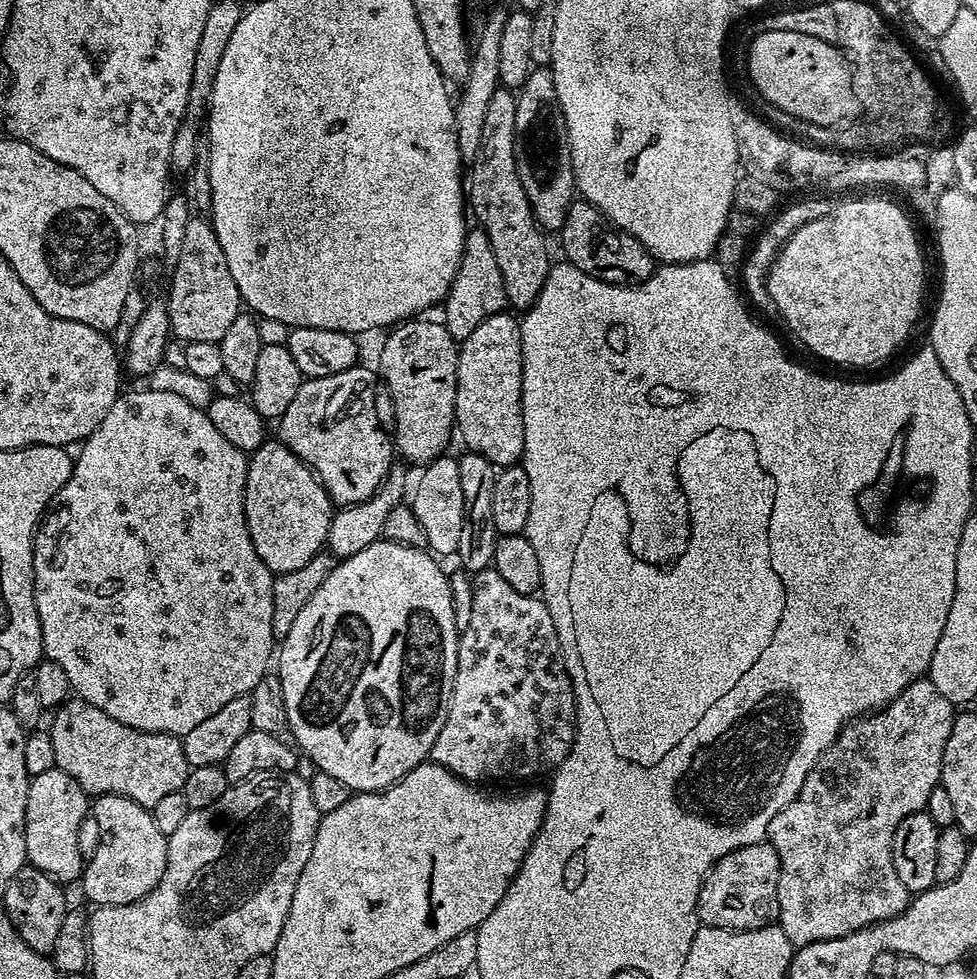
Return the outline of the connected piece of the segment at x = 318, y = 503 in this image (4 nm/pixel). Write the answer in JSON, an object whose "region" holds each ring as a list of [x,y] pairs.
{"region":[[[269,439],[257,452],[248,456],[244,513],[254,550],[258,550],[258,558],[266,562],[272,573],[299,570],[306,566],[306,562],[310,562],[310,558],[325,551],[333,511],[333,502],[328,497],[328,491],[320,485],[319,478],[285,444],[281,444],[279,439]]]}

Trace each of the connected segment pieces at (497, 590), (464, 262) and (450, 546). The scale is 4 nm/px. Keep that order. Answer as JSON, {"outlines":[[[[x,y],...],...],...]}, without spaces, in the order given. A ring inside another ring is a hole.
{"outlines":[[[[495,566],[483,568],[471,577],[473,588],[473,606],[471,607],[471,619],[466,630],[459,633],[456,645],[458,646],[458,662],[456,663],[456,677],[454,678],[454,690],[450,698],[450,710],[446,714],[446,722],[439,732],[438,738],[434,738],[431,763],[450,770],[460,780],[469,782],[496,782],[492,780],[524,780],[527,776],[540,776],[543,772],[551,773],[559,768],[560,763],[568,757],[572,749],[572,743],[576,740],[576,695],[572,689],[572,680],[568,677],[568,671],[564,665],[562,646],[558,642],[558,630],[554,630],[554,618],[550,618],[550,610],[544,605],[539,595],[527,596],[518,594],[518,590],[512,589],[502,574],[498,574]]],[[[478,226],[473,227],[473,232],[471,229],[464,237],[460,265],[454,274],[454,282],[450,286],[448,295],[442,301],[442,309],[444,308],[442,322],[446,326],[446,330],[450,330],[450,338],[462,342],[466,338],[470,338],[470,334],[474,334],[474,330],[478,330],[478,326],[482,326],[482,322],[486,322],[486,318],[505,311],[507,304],[506,290],[502,282],[502,270],[498,270],[498,261],[494,258],[494,250],[490,247],[490,240],[486,238],[482,229]]],[[[445,454],[433,460],[423,469],[420,481],[410,492],[410,506],[426,533],[426,542],[437,557],[455,557],[462,542],[462,522],[464,521],[464,499],[462,498],[462,477],[458,471],[455,455]],[[413,491],[413,492],[412,492]],[[412,496],[412,500],[411,500]]]]}

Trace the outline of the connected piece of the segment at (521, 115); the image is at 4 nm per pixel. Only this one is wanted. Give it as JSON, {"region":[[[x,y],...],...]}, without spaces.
{"region":[[[533,67],[524,85],[515,93],[515,97],[516,141],[514,142],[514,154],[518,166],[518,178],[522,178],[522,190],[526,190],[526,198],[530,202],[532,213],[536,216],[537,224],[544,230],[549,230],[548,228],[558,230],[562,226],[564,215],[568,213],[568,207],[572,205],[573,199],[577,195],[577,190],[568,135],[562,118],[562,106],[558,102],[558,90],[554,90],[551,67]]]}

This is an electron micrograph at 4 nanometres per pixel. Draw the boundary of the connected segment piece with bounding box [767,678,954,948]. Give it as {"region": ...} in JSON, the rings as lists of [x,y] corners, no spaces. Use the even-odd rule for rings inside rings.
{"region":[[[929,679],[915,680],[897,700],[888,703],[888,707],[859,717],[851,724],[846,724],[840,732],[840,737],[825,750],[822,758],[814,766],[814,770],[810,770],[804,783],[804,789],[800,791],[800,797],[794,802],[790,802],[790,806],[786,806],[786,810],[782,810],[782,814],[778,814],[778,818],[774,818],[774,822],[770,822],[767,843],[772,844],[774,850],[778,850],[780,859],[778,926],[796,948],[804,948],[807,944],[814,942],[833,940],[842,938],[846,934],[854,934],[858,930],[869,928],[872,924],[881,924],[883,920],[892,920],[900,912],[908,909],[910,894],[906,890],[906,886],[902,886],[902,882],[898,878],[898,870],[894,870],[894,854],[892,853],[894,834],[898,830],[902,818],[906,818],[912,812],[925,811],[931,791],[939,785],[942,750],[946,750],[946,738],[950,738],[953,715],[954,705],[947,701],[942,694],[938,694],[938,690],[934,688]]]}

